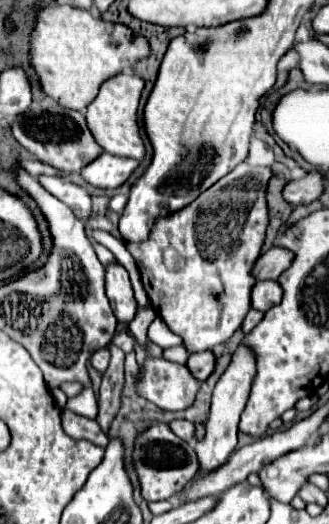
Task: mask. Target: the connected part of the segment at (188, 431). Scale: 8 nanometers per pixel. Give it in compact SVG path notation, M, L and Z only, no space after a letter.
M173 420L169 426L179 438L183 438L187 442L195 442L195 424L193 422L189 422L189 420Z

